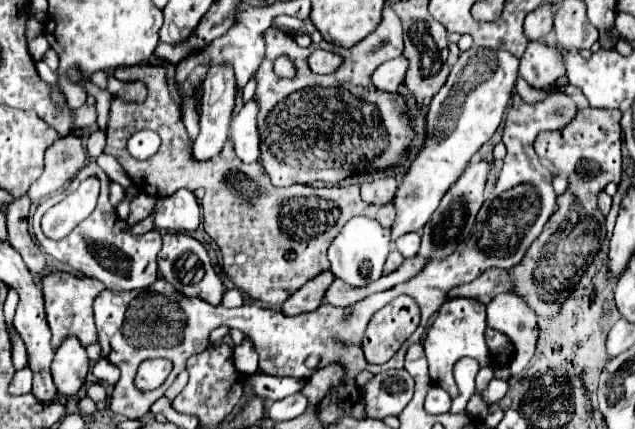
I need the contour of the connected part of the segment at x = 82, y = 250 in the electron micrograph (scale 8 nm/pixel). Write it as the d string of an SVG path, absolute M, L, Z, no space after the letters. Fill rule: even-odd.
M91 161L89 165L85 165L81 169L81 173L79 173L79 177L77 177L73 187L77 187L87 177L97 177L101 181L101 191L99 191L97 207L65 239L53 241L53 239L45 237L43 231L41 231L41 217L45 215L47 209L53 207L53 203L61 201L65 197L65 193L49 197L49 199L45 199L37 207L35 217L33 217L33 231L35 231L35 237L37 237L39 245L41 245L41 249L47 255L51 255L53 259L61 261L63 265L69 265L71 269L79 271L81 275L99 279L109 291L127 291L127 281L131 281L129 289L149 289L159 279L159 273L157 273L157 253L161 251L161 235L159 235L159 231L151 229L139 241L133 239L133 235L129 233L129 227L125 225L125 221L121 221L117 217L115 207L109 203L109 187L107 187L109 179L107 179L105 171L95 161Z

